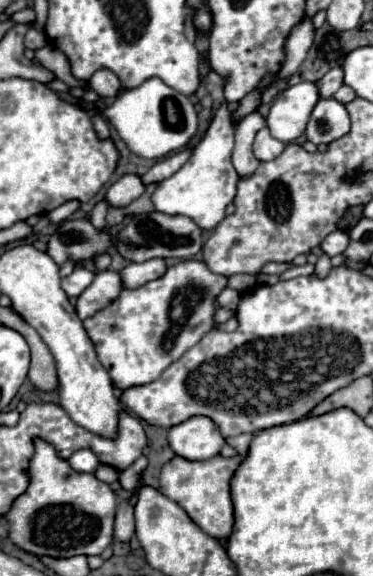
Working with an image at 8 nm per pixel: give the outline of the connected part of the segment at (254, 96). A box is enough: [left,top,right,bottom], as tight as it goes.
[233,89,261,121]

